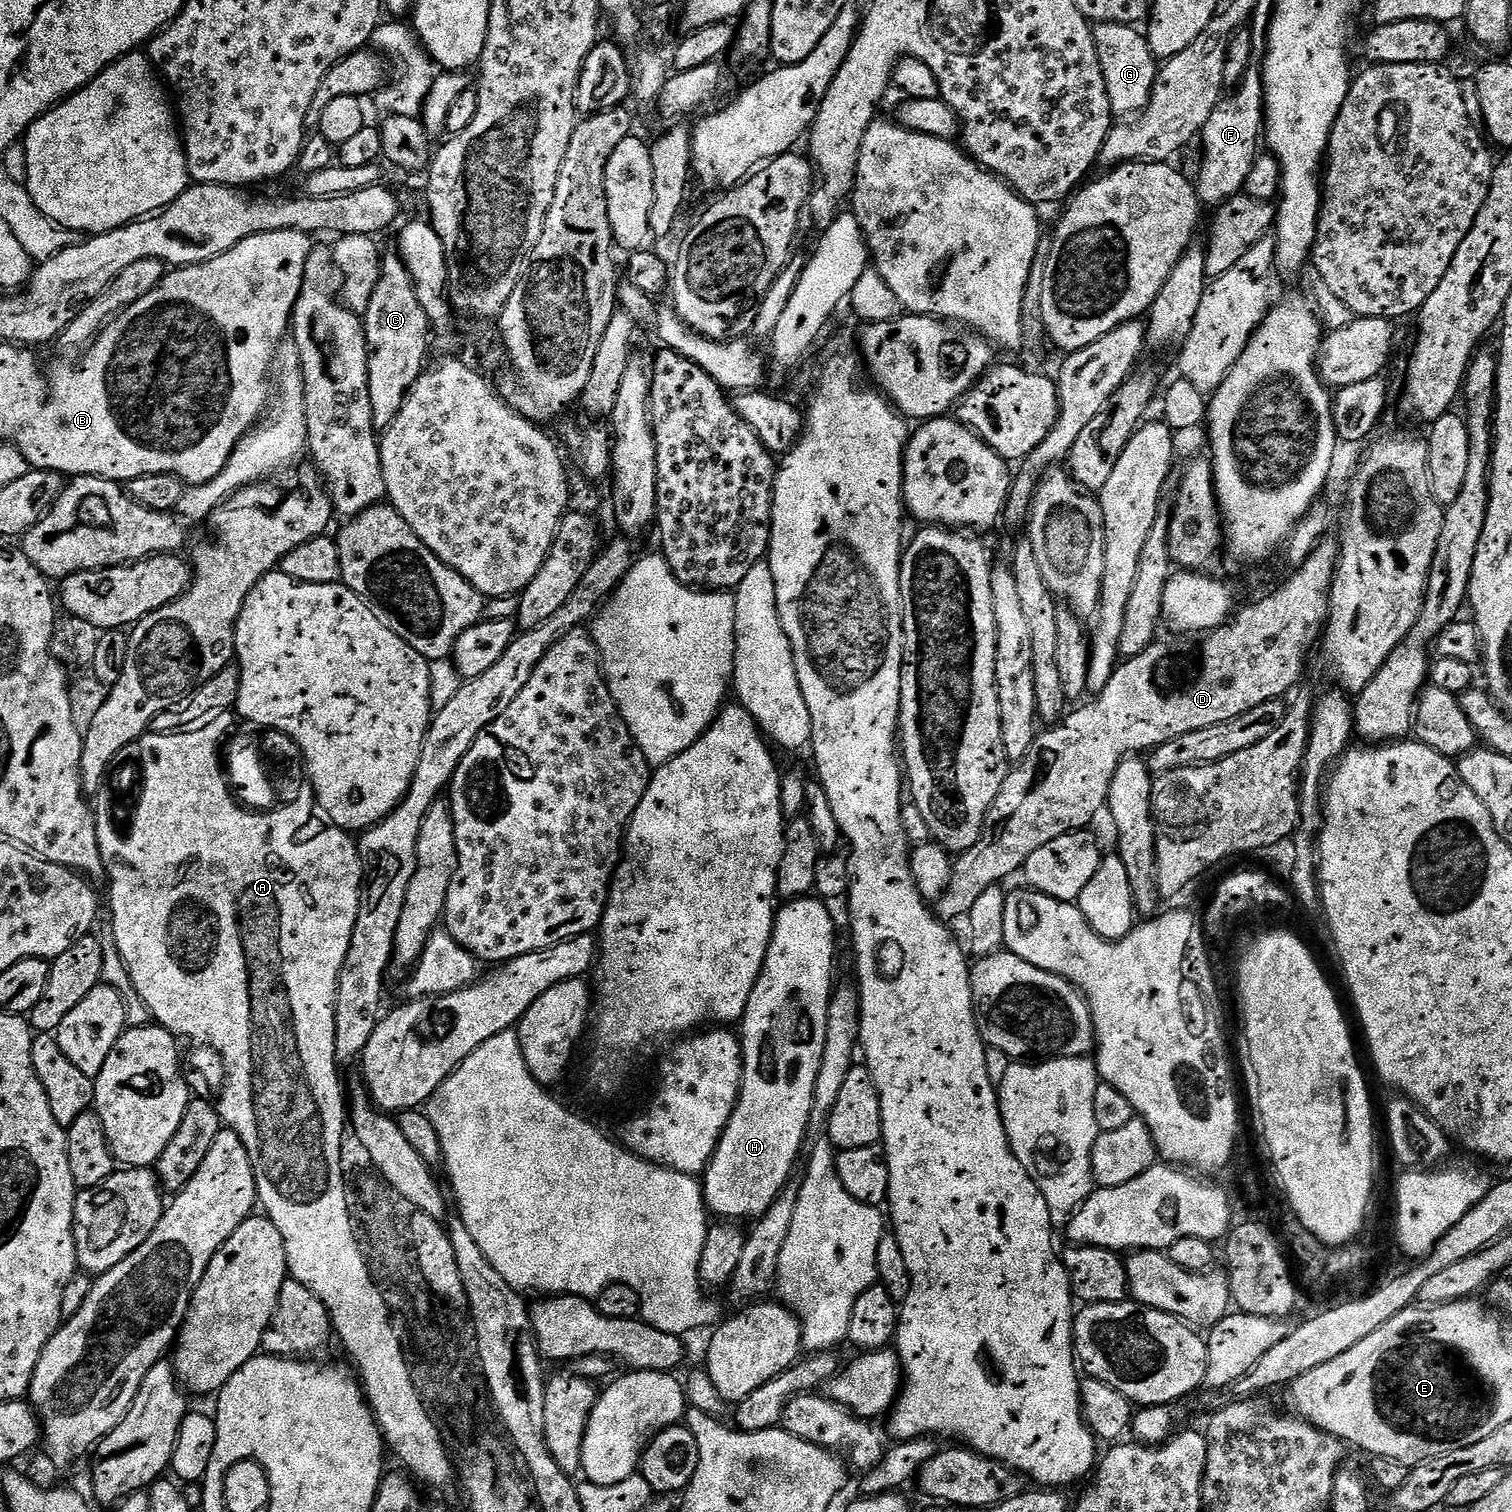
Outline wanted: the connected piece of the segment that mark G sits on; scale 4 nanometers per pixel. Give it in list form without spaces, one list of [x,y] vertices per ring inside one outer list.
[[[1102,22],[1092,29],[1102,78],[1106,78],[1106,94],[1113,113],[1120,118],[1135,115],[1147,106],[1158,71],[1157,57],[1150,50],[1147,37],[1138,31],[1133,25],[1116,22]]]

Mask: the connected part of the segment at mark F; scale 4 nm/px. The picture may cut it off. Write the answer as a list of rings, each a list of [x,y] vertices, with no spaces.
[[[1253,62],[1240,83],[1229,92],[1214,106],[1202,131],[1204,157],[1200,160],[1200,173],[1194,176],[1194,183],[1204,206],[1226,204],[1229,198],[1244,192],[1244,183],[1258,155],[1256,147],[1260,144],[1260,127],[1266,124],[1264,70],[1259,63]]]

